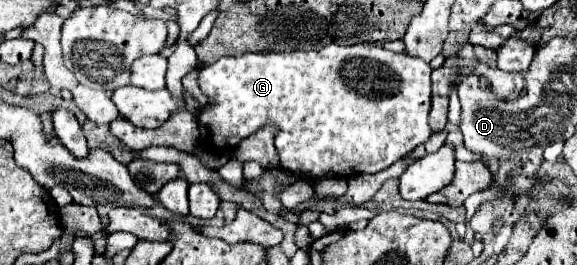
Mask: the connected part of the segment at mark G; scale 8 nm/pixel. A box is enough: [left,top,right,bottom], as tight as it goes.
[197,44,433,182]

